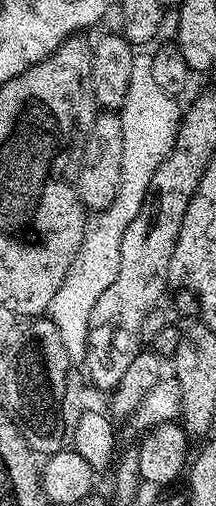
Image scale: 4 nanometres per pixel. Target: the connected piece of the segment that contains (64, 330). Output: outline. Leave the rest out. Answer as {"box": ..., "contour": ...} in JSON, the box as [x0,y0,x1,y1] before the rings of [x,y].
{"box":[46,53,180,365],"contour":[[[147,53],[136,54],[129,93],[121,109],[121,133],[125,133],[125,146],[121,156],[121,185],[117,189],[117,197],[113,197],[104,211],[96,211],[88,218],[81,249],[73,265],[69,265],[69,273],[65,275],[61,289],[53,293],[53,301],[46,309],[46,314],[57,325],[57,331],[65,341],[65,349],[75,365],[82,364],[87,358],[89,313],[93,313],[93,305],[97,305],[101,293],[105,293],[105,289],[117,281],[117,269],[121,269],[121,237],[125,237],[125,229],[129,229],[133,217],[141,213],[153,173],[157,173],[157,169],[169,157],[179,132],[180,100],[156,84],[151,58]]]}

